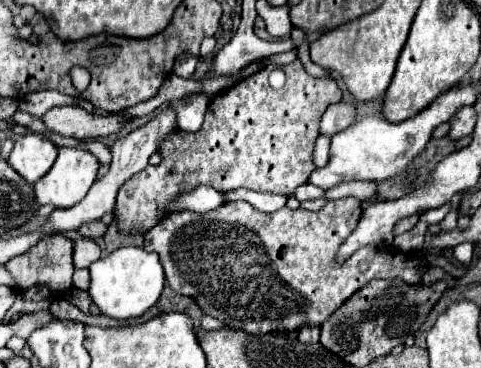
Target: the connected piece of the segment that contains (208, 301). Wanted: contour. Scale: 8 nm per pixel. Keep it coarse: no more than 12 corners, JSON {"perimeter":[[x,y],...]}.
{"perimeter":[[362,202],[174,212],[144,236],[176,294],[250,334],[320,326],[388,248],[336,252]]}

